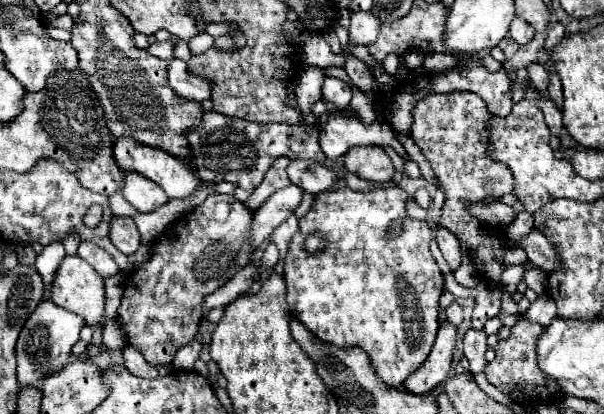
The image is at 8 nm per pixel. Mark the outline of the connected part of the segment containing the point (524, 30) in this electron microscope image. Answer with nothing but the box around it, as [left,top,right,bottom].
[509,17,533,45]

